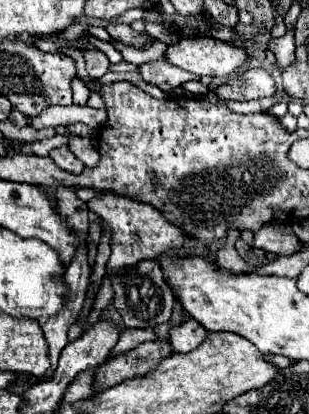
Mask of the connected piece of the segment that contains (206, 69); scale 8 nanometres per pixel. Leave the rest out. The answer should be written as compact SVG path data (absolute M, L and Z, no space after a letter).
M181 37L175 45L167 45L165 61L195 75L227 77L251 57L231 43L223 43L213 37Z

